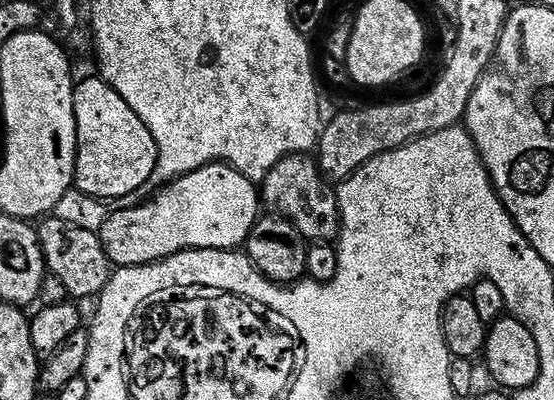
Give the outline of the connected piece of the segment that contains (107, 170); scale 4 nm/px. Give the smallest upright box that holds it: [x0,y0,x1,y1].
[74,81,161,199]

